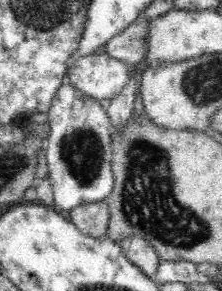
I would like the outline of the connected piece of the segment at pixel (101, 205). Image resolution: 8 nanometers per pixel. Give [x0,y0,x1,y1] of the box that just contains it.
[70,199,110,237]

